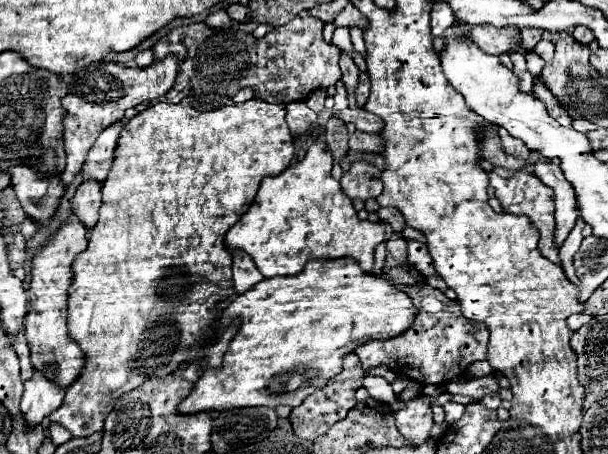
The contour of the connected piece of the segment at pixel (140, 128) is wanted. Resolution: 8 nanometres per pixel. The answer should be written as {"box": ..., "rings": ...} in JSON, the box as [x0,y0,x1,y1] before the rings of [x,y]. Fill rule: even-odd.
{"box":[49,94,293,436],"rings":[[[211,94],[211,100],[207,96],[203,98],[195,98],[195,106],[183,106],[183,104],[155,104],[149,106],[147,110],[143,110],[139,116],[127,120],[117,148],[115,148],[115,160],[113,166],[109,170],[107,180],[103,182],[101,194],[103,194],[103,204],[99,210],[99,220],[93,226],[93,230],[89,232],[89,244],[87,248],[77,254],[75,262],[73,262],[73,282],[69,286],[69,318],[67,318],[67,328],[69,328],[69,336],[71,340],[75,340],[79,344],[79,348],[85,354],[85,366],[81,370],[81,374],[77,376],[77,380],[73,384],[67,386],[63,404],[49,414],[51,422],[57,422],[61,426],[65,426],[73,436],[91,436],[93,432],[103,430],[103,422],[107,418],[107,414],[113,410],[115,400],[119,396],[123,396],[125,392],[131,392],[135,388],[139,388],[145,380],[149,378],[163,378],[167,374],[171,374],[181,362],[201,362],[205,358],[205,366],[211,368],[219,368],[221,366],[221,358],[225,354],[229,342],[231,342],[237,328],[239,328],[239,320],[235,320],[231,326],[227,327],[221,334],[210,340],[212,334],[207,330],[220,317],[220,312],[216,310],[217,302],[229,298],[231,294],[235,294],[233,290],[233,282],[231,282],[231,254],[225,246],[225,234],[227,230],[247,212],[247,206],[253,202],[257,188],[261,184],[261,180],[265,176],[275,176],[279,172],[283,172],[291,158],[293,158],[293,136],[287,128],[285,122],[285,106],[283,104],[269,104],[263,100],[247,100],[241,104],[233,104],[229,98],[225,96],[215,96]],[[207,342],[211,342],[211,348],[207,349]]]}

